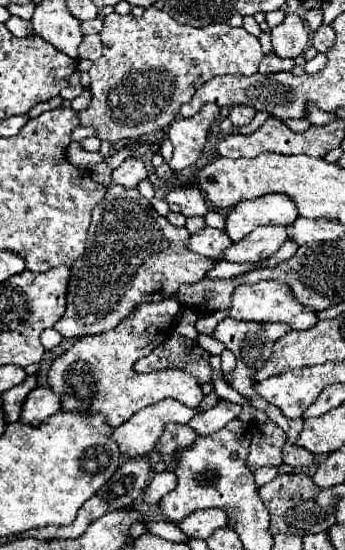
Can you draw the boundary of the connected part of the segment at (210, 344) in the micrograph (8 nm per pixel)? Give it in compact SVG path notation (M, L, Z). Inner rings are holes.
M199 333L197 343L199 343L209 355L221 355L221 353L225 351L225 345L223 345L221 341L215 341L215 339L209 337L209 335L201 335L201 333Z

